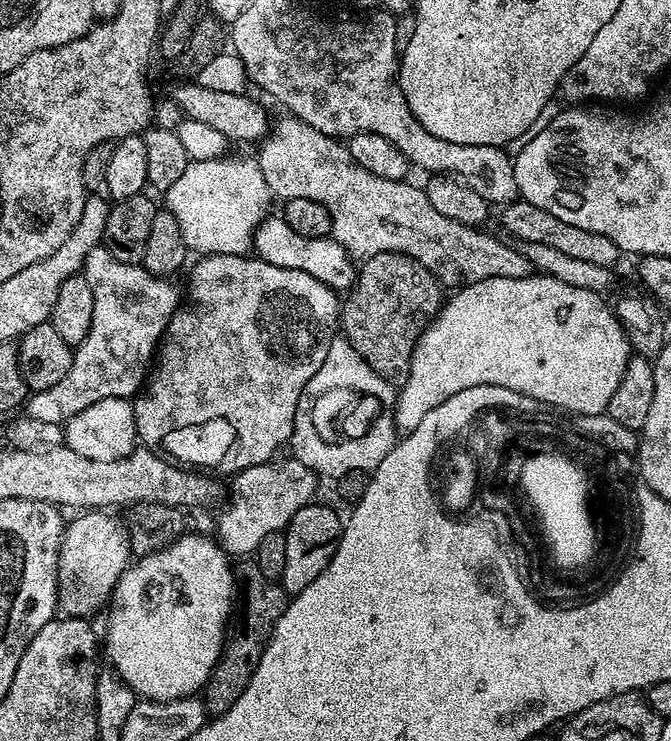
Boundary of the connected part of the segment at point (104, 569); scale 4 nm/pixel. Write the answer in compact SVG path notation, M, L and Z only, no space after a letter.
M84 510L73 520L69 519L64 526L64 537L60 543L60 553L58 554L58 567L56 568L56 578L58 581L58 604L64 608L69 617L88 618L91 612L96 611L100 603L105 603L106 597L116 586L116 579L124 573L125 568L130 563L128 556L128 544L130 548L130 536L124 533L124 528L112 517L113 513L108 510Z

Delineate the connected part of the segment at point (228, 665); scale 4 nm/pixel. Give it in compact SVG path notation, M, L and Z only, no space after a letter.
M241 559L235 565L234 571L238 593L238 615L224 641L224 649L220 651L220 660L214 666L208 683L202 689L204 709L212 718L226 714L226 710L230 710L230 706L234 706L234 702L238 702L242 690L246 690L246 686L262 658L264 647L272 638L274 626L278 622L278 618L282 618L286 603L286 593L283 587L277 581L266 578L266 574L262 574L262 570L258 570L255 559Z

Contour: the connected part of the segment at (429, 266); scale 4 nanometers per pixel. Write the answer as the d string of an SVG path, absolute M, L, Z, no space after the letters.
M284 114L277 124L275 121L259 148L258 163L262 178L266 178L266 186L272 191L273 197L280 202L290 198L310 198L318 202L318 206L326 206L332 223L331 237L346 249L353 261L363 262L383 252L406 254L422 262L422 266L426 266L426 270L430 270L430 274L434 274L441 285L452 290L482 282L486 278L522 278L533 275L532 263L521 254L519 247L511 248L498 237L480 232L484 230L479 227L446 218L446 214L438 214L438 210L430 206L430 198L423 187L415 188L404 180L378 178L378 174L370 174L366 166L358 166L358 162L354 162L347 143L335 136L322 134L322 130L314 130L314 126L302 122L297 116Z

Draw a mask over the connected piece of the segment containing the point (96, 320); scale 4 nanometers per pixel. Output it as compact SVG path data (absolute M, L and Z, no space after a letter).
M104 246L90 250L82 274L94 290L90 334L75 345L70 370L62 382L50 390L31 393L26 401L29 417L61 426L102 398L132 398L141 391L170 318L182 303L181 289L179 292L171 279L150 274L140 264L118 262Z

